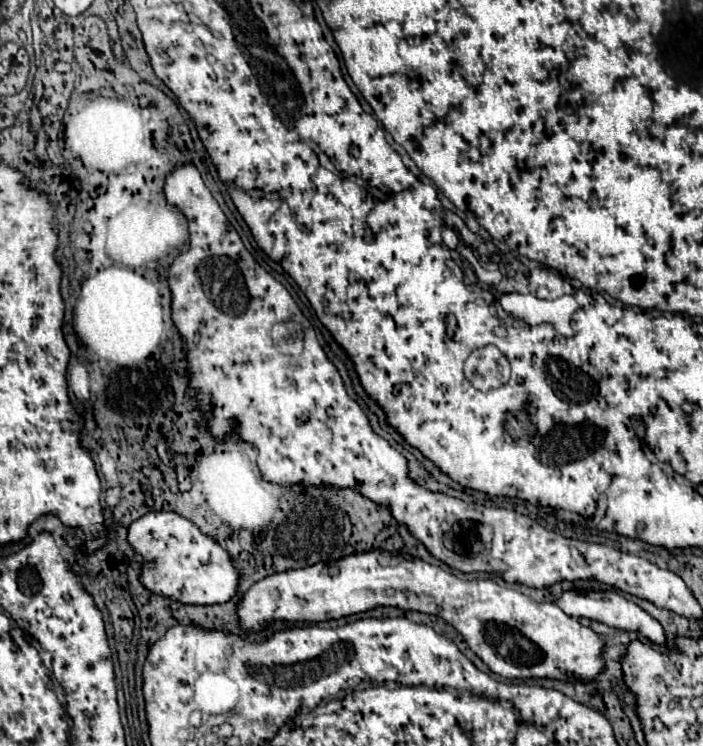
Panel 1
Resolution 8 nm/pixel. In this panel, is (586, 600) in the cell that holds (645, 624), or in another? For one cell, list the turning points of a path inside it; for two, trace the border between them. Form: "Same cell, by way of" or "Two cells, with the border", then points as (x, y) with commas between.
Same cell, by way of (618, 607)

